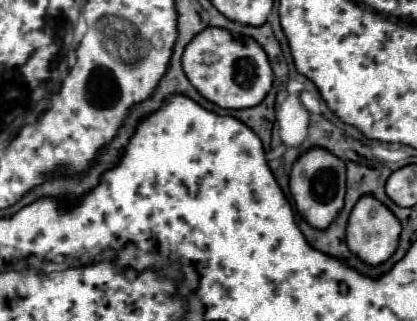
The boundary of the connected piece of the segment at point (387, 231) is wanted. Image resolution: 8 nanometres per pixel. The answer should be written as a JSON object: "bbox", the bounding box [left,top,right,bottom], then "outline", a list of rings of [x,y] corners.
{"bbox":[347,196,401,264],"outline":[[[361,196],[349,216],[347,244],[361,260],[369,264],[381,264],[395,252],[399,242],[399,232],[401,232],[401,224],[399,220],[395,220],[395,214],[385,204],[379,204],[375,196]]]}

